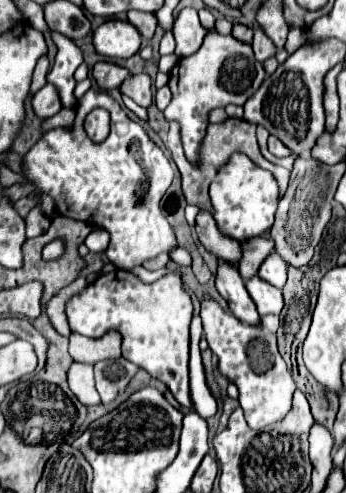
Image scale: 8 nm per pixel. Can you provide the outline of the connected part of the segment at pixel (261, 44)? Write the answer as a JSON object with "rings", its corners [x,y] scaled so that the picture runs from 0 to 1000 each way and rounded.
{"rings":[[[737,57],[737,73],[731,73],[725,93],[731,93],[737,118],[743,118],[749,126],[766,126],[772,118],[783,118],[783,114],[801,110],[801,93],[772,77],[772,69],[766,69],[754,57]]]}

